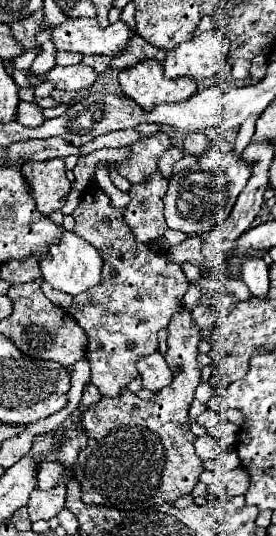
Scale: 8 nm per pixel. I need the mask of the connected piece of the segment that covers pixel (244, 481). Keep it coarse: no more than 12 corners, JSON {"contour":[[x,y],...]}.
{"contour":[[244,467],[224,477],[230,495],[248,491],[248,473]]}

